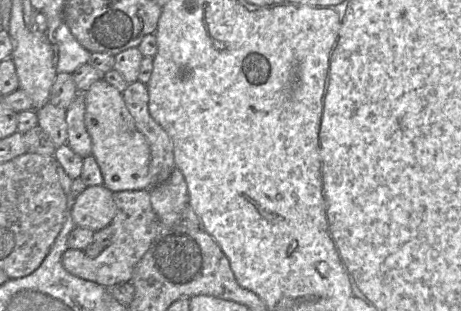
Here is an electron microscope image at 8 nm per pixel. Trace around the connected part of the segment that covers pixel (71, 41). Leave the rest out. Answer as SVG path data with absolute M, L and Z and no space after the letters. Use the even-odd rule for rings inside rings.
M64 21L56 29L54 37L58 46L57 74L73 74L77 68L88 62L91 52L76 40Z

